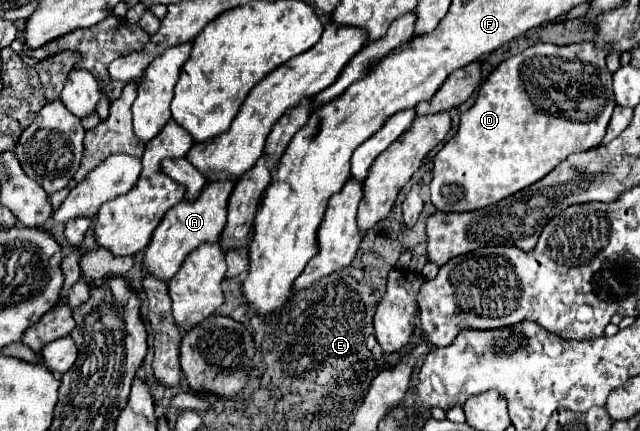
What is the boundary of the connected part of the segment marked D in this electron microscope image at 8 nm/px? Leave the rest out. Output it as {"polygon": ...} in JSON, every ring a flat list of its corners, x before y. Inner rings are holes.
{"polygon":[[582,41,576,45,536,43,502,61,480,87,476,103,460,117,456,135,434,157,430,181,434,207,440,211,482,209,540,181,570,153,600,147,612,109,616,107,606,55,608,51,596,47,594,41]]}

